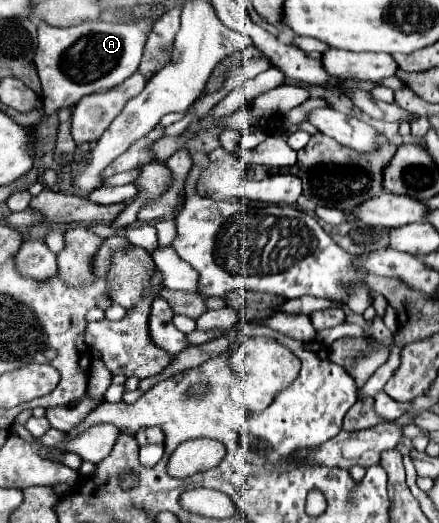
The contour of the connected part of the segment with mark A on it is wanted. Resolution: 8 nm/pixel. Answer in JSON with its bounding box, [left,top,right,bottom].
[34,16,154,118]

